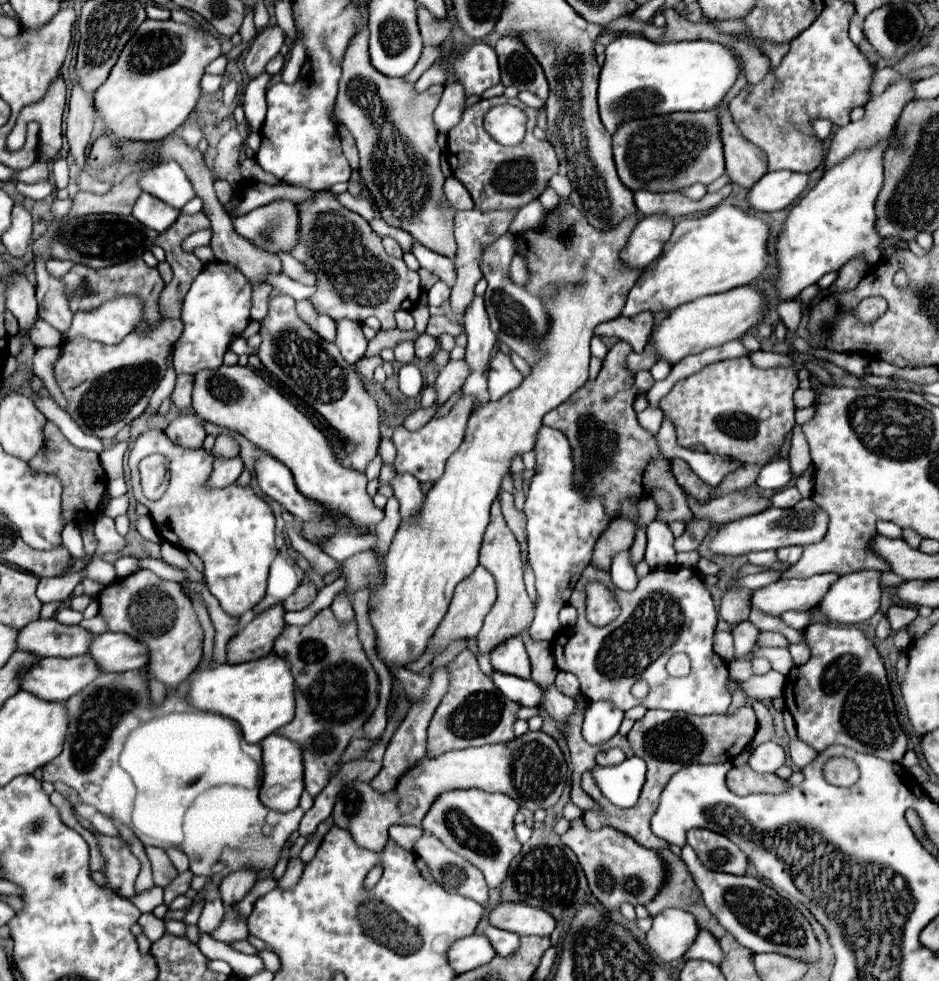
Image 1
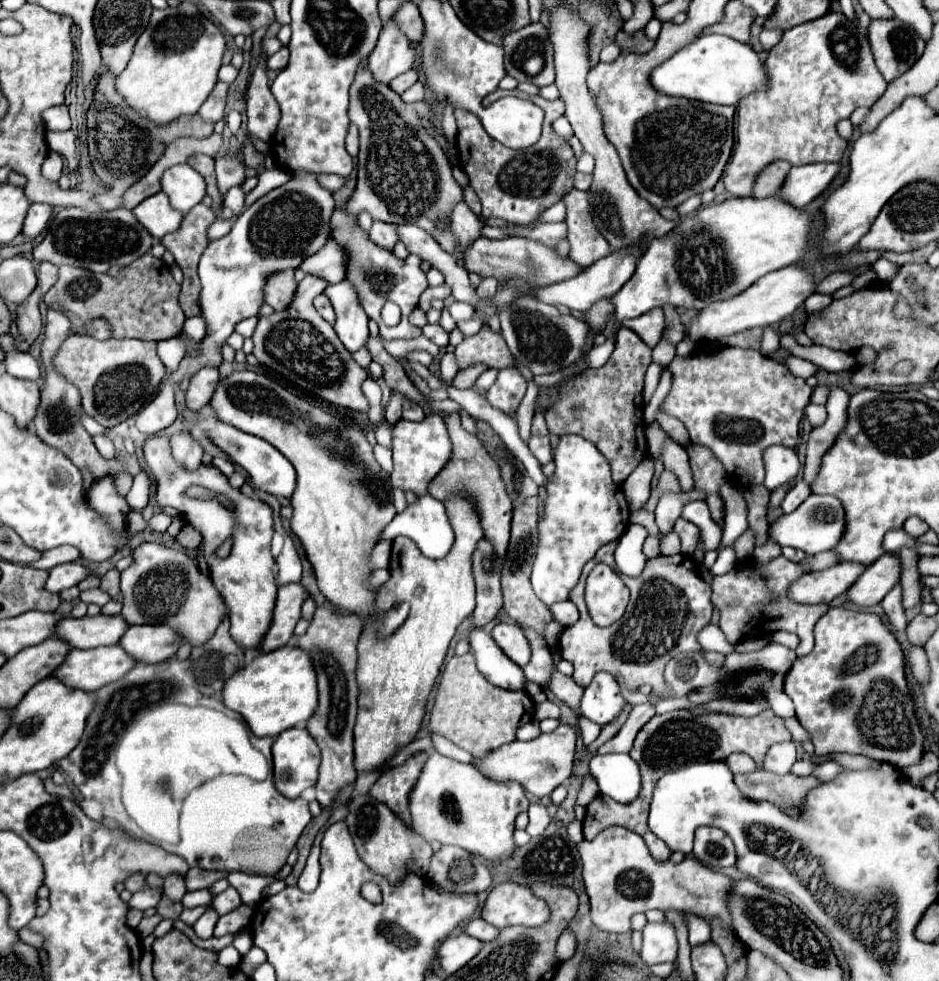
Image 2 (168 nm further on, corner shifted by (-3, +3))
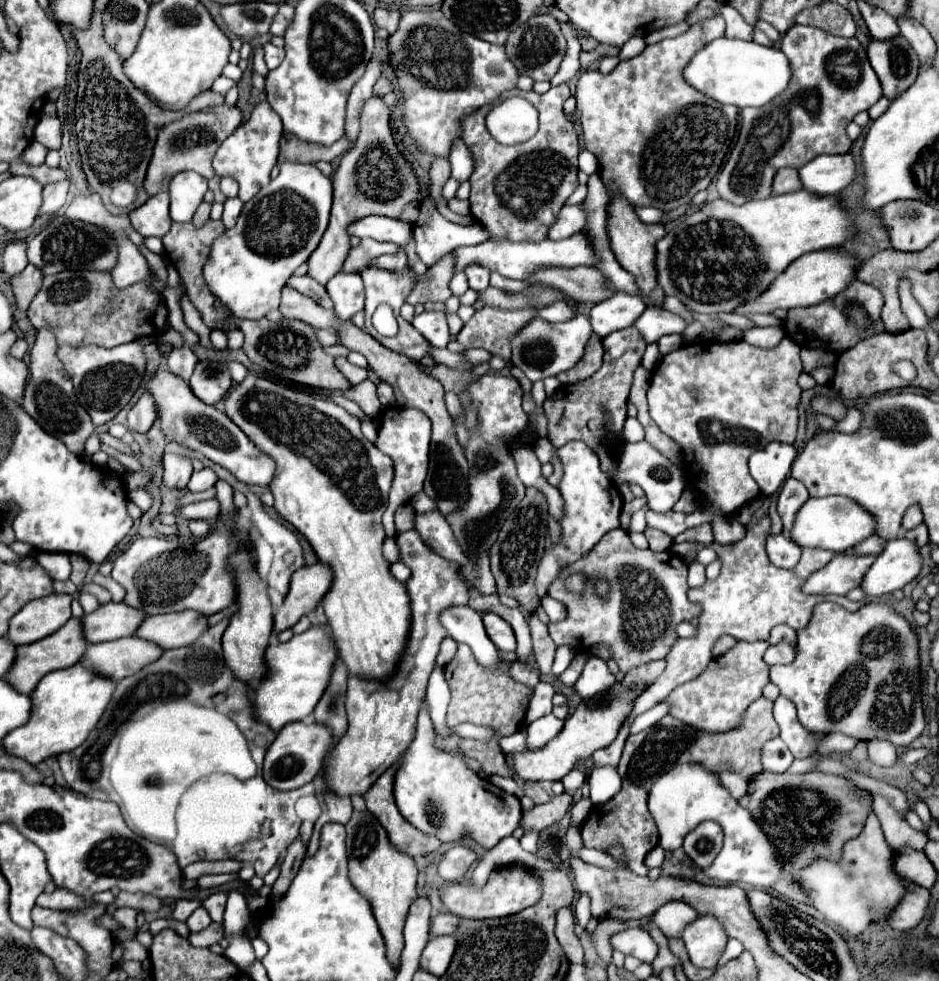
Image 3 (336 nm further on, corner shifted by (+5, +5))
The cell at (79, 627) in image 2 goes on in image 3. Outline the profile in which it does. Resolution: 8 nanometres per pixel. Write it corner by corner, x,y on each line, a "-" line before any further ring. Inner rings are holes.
105,603
91,615
83,615
83,629
85,639
89,643
103,643
115,641
121,637
129,637
137,631
147,615
129,607
127,603

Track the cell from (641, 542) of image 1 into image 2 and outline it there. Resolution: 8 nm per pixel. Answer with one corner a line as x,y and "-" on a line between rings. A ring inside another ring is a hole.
647,457
621,485
621,491
625,493
631,513
645,507
651,491
651,479
653,479
653,459

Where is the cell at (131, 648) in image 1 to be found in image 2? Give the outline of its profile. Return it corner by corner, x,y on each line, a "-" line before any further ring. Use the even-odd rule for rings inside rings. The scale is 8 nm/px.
131,625
119,645
137,663
161,663
175,655
181,639
167,625

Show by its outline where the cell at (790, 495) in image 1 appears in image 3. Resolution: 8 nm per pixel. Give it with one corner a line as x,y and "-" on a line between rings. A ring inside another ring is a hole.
789,477
781,491
779,491
779,505
777,505
777,513
781,515
783,519
783,529
785,531
791,531
793,527
793,521
795,521
795,515
797,511
803,507
803,503
809,499
809,493
805,489
803,483
799,483
797,479

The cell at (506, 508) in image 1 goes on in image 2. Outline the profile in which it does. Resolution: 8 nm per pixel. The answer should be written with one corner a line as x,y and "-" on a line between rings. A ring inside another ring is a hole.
527,497
521,505
513,509
513,523
511,523
511,543
507,557
503,559
503,575
501,575
501,587
505,597
505,611
509,617
517,621
517,625
533,629
535,633
541,633
545,637
545,627
549,621
553,621
551,611
537,599
537,595
531,589
531,565
537,551
537,517
539,517
539,505
537,497

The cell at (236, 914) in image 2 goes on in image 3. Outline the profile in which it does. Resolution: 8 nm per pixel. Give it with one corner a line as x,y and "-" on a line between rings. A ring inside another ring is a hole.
211,923
207,929
203,929
199,933
189,933
187,941
195,947
209,947
209,945
215,945
221,937
223,937
223,925

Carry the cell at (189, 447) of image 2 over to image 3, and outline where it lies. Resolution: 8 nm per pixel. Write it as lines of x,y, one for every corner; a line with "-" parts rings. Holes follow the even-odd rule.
165,455
163,457
163,485
167,489
185,489
189,479
191,479
191,473
193,473
193,467
191,467
191,461
187,457
181,457
181,455

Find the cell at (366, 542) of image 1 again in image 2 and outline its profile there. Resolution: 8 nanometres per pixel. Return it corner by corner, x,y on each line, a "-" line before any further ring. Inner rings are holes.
425,495
425,497
419,497
415,503
411,503
403,513
397,513
393,517
393,521
383,529
379,541
391,541
399,535
405,535
409,539
413,539
417,543
417,547
423,551
425,557
431,557
431,559
441,559
449,553
451,545
453,545
453,529
449,525
449,519
447,519
447,513
445,513
445,507
441,501
433,499
431,495

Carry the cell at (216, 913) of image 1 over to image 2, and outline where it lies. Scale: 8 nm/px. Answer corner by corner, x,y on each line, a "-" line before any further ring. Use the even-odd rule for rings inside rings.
209,905
209,909
207,909
207,911
199,917
199,921
193,925
197,937
201,937
201,939
209,939
209,937
213,937
213,929
215,929
217,919
219,919
217,911

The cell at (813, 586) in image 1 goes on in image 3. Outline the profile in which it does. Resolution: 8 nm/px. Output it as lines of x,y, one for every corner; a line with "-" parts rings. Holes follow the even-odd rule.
837,553
823,569
815,571
803,585
813,595
847,595
861,585
861,575
873,565
877,555
843,555

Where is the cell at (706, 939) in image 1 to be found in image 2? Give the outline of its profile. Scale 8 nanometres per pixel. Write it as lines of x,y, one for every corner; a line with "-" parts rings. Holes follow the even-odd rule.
687,917
689,919
689,943
691,947
697,947
697,945
705,945
711,941
711,929
709,929
709,923
701,917

